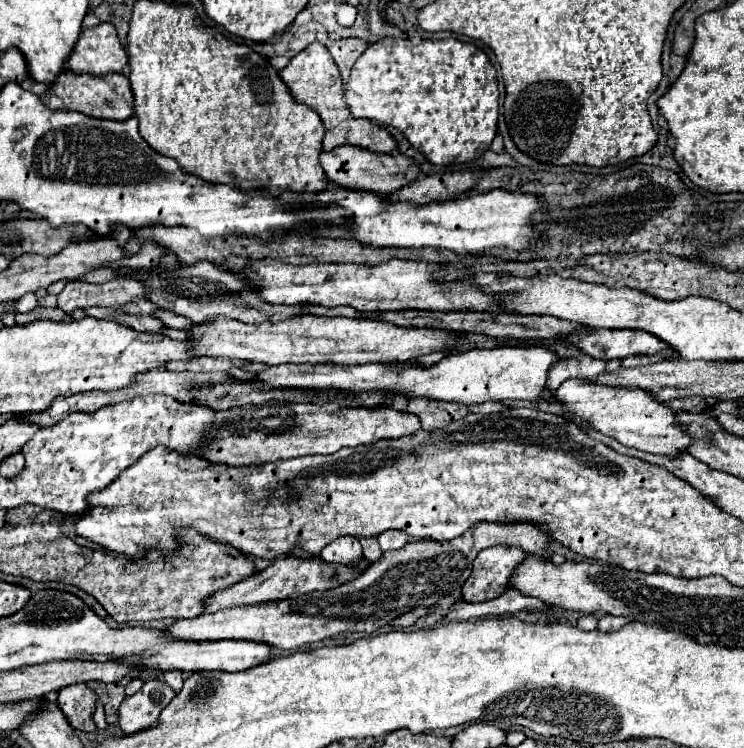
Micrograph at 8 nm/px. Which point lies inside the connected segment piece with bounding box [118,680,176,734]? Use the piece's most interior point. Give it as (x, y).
(141, 709)

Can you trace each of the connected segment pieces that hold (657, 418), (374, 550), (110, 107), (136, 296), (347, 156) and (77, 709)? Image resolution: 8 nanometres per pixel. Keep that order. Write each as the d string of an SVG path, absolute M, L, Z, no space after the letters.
M566 380L560 384L560 388L554 392L554 398L562 404L566 404L564 408L564 416L568 420L574 422L590 422L596 430L600 430L602 434L622 442L624 446L632 446L644 452L652 452L652 454L668 454L668 456L676 456L678 452L684 452L690 444L688 436L684 434L684 430L680 430L678 422L674 420L674 410L670 410L666 404L656 402L654 398L648 398L648 394L644 394L644 390L628 390L628 388L612 388L612 386L604 386L604 384L596 384L596 382L582 382L582 380Z
M364 538L362 548L364 548L364 554L368 556L370 562L376 562L382 556L382 550L380 550L380 546L378 546L378 542L374 538Z
M62 72L60 80L52 84L52 92L42 96L42 102L50 110L74 110L82 112L90 118L106 118L106 120L128 120L134 116L134 94L130 88L130 80L124 74L106 74L106 76L88 76L88 74L72 74Z
M116 278L104 284L88 284L88 282L72 282L68 284L60 296L58 296L58 308L62 308L66 314L72 314L78 308L90 308L90 306L106 306L112 310L120 310L130 316L156 316L160 310L152 300L146 298L146 284L134 278Z
M340 146L330 152L322 152L320 164L326 172L326 178L336 186L348 186L348 188L356 188L356 190L366 188L366 190L376 190L380 194L392 194L392 192L408 186L410 182L414 182L420 176L420 166L412 158L408 158L400 152L374 154L374 152L358 148L358 146Z
M76 684L74 688L66 686L58 692L58 706L68 718L68 722L82 732L94 732L92 712L96 704L96 694L86 684Z

